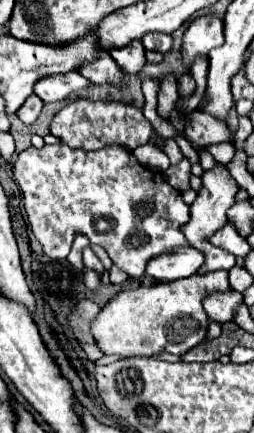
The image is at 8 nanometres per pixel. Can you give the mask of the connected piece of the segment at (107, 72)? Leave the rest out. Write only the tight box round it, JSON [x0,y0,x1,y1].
[79,52,122,84]

